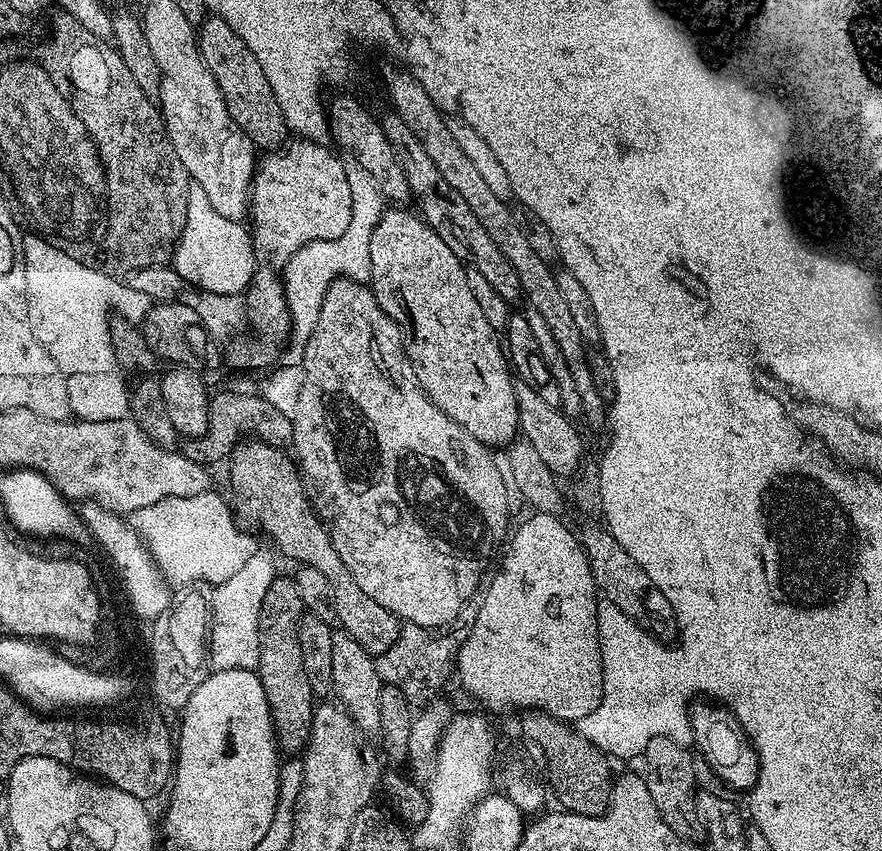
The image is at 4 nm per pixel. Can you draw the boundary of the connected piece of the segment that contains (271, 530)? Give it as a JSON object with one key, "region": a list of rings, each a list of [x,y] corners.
{"region":[[[244,438],[232,449],[228,472],[232,475],[232,492],[236,495],[234,502],[234,512],[241,521],[253,520],[270,539],[276,543],[276,548],[284,556],[289,556],[292,560],[297,560],[297,565],[322,570],[332,587],[332,603],[334,605],[334,616],[341,620],[343,631],[349,632],[357,642],[363,644],[369,653],[379,654],[385,652],[397,636],[400,635],[402,627],[401,621],[396,619],[396,615],[374,602],[374,598],[366,598],[362,594],[362,586],[354,582],[350,570],[338,558],[338,552],[334,550],[332,540],[328,536],[328,530],[323,520],[312,511],[312,506],[308,502],[308,496],[304,493],[304,484],[300,480],[300,469],[291,455],[287,456],[287,451],[279,448],[271,448],[268,444],[261,444],[255,438]]]}

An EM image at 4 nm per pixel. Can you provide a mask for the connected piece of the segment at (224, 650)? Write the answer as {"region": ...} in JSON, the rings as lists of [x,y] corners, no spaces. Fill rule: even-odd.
{"region":[[[257,550],[246,560],[245,565],[237,574],[231,576],[228,587],[213,591],[210,602],[210,612],[214,616],[220,612],[224,621],[228,620],[228,612],[232,616],[240,616],[240,620],[248,620],[248,628],[244,628],[244,640],[215,640],[210,643],[210,662],[218,670],[246,668],[255,669],[260,660],[260,643],[258,642],[258,614],[261,613],[262,600],[265,598],[266,590],[270,588],[271,582],[275,580],[276,570],[271,556]],[[228,588],[228,589],[227,589]]]}

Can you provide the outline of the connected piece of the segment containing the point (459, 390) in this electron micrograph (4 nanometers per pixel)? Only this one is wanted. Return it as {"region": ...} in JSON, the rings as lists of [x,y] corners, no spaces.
{"region":[[[404,210],[392,211],[396,212],[385,211],[372,231],[370,287],[382,310],[393,324],[400,327],[407,367],[418,387],[435,402],[438,410],[458,422],[458,426],[462,426],[462,430],[469,432],[479,444],[507,446],[517,439],[520,426],[514,398],[514,376],[501,337],[486,322],[478,306],[477,292],[470,290],[465,261],[458,255],[457,249],[435,228],[425,224],[423,219],[400,212]]]}

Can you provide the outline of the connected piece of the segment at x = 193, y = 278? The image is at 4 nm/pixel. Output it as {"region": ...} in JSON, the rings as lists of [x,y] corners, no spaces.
{"region":[[[189,183],[186,222],[174,253],[177,274],[201,293],[235,296],[247,289],[257,264],[252,252],[249,229],[241,221],[222,218],[222,214],[218,214],[218,210],[210,206],[206,190],[202,190],[202,186]]]}

